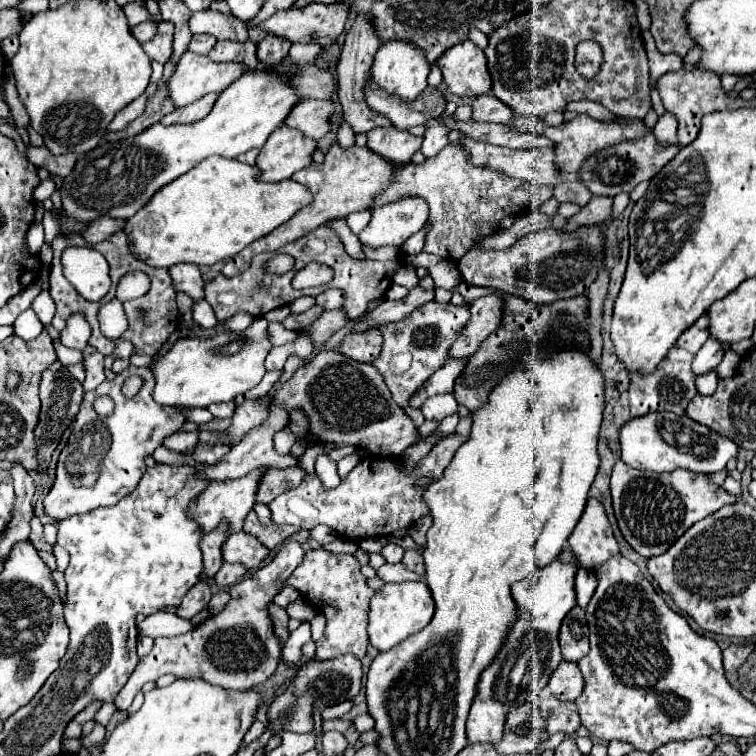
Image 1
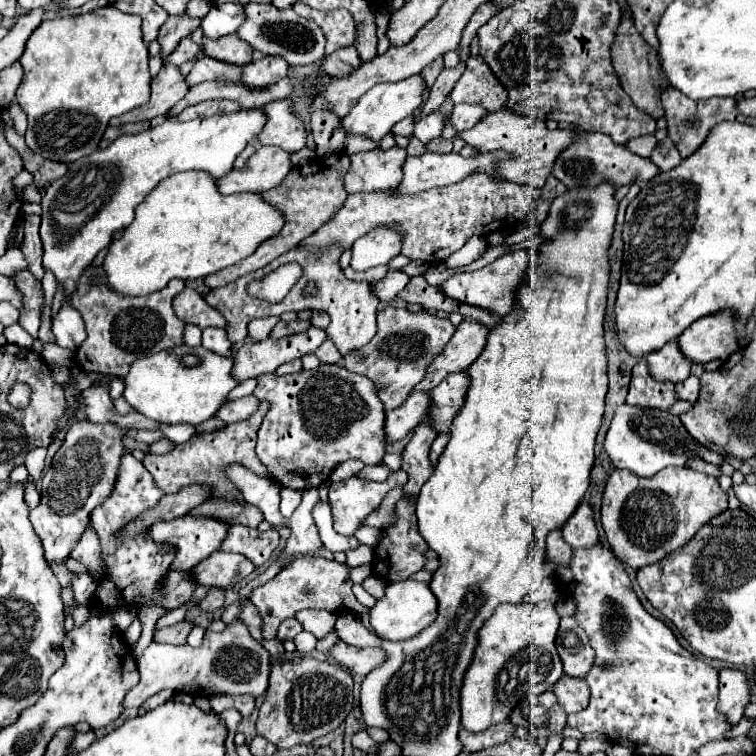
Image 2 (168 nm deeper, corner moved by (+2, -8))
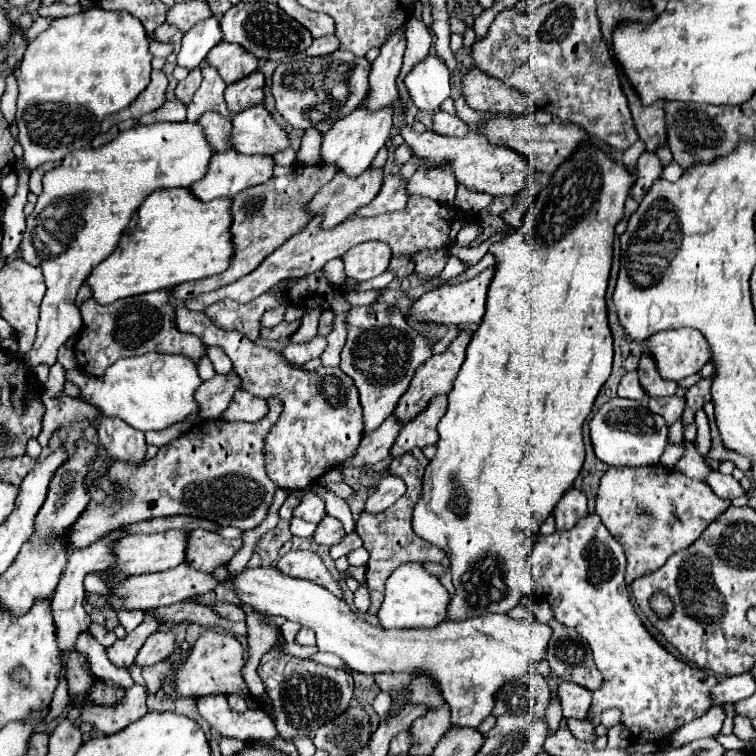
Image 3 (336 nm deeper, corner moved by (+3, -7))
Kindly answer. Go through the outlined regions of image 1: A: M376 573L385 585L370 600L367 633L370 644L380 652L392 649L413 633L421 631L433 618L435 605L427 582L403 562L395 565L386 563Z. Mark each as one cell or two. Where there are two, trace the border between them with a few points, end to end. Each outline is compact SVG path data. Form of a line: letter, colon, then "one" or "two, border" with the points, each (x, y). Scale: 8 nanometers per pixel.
A: two, border (420, 580), (413, 579), (385, 583)

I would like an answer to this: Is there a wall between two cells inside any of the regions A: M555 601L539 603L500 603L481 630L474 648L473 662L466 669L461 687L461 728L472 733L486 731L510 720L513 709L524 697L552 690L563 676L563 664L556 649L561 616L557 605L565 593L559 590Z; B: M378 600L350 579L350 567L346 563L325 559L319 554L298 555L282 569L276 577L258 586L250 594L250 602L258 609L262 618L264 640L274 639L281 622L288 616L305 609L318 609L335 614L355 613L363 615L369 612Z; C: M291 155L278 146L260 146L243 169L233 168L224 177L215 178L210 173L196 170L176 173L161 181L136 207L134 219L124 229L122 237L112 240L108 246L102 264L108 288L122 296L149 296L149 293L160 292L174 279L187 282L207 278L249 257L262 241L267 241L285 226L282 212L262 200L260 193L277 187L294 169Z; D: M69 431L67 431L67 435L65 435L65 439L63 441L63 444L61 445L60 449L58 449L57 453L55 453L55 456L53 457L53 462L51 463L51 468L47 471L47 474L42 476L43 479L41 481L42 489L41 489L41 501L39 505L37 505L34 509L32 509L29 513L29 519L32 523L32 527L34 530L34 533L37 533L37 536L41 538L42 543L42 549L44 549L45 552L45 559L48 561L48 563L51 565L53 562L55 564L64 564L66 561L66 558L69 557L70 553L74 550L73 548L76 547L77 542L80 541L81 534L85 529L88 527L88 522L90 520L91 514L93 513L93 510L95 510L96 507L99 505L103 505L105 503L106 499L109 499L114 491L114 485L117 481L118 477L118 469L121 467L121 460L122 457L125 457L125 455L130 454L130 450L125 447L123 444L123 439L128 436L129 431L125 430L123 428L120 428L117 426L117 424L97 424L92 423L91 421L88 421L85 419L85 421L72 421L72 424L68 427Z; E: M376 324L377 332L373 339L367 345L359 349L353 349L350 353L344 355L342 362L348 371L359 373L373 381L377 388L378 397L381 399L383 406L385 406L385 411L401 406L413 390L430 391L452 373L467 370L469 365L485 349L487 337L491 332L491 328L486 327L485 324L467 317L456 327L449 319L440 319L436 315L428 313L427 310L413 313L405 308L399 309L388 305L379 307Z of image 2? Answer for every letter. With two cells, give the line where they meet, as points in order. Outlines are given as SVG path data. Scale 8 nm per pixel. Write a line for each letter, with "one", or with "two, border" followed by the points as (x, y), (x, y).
A: one
B: two, border (353, 583), (351, 587), (353, 594), (369, 609)
C: two, border (218, 178), (216, 181), (217, 189), (222, 193), (228, 194), (240, 191), (259, 193)
D: one
E: two, border (457, 327), (444, 347), (428, 365), (423, 378), (414, 389)

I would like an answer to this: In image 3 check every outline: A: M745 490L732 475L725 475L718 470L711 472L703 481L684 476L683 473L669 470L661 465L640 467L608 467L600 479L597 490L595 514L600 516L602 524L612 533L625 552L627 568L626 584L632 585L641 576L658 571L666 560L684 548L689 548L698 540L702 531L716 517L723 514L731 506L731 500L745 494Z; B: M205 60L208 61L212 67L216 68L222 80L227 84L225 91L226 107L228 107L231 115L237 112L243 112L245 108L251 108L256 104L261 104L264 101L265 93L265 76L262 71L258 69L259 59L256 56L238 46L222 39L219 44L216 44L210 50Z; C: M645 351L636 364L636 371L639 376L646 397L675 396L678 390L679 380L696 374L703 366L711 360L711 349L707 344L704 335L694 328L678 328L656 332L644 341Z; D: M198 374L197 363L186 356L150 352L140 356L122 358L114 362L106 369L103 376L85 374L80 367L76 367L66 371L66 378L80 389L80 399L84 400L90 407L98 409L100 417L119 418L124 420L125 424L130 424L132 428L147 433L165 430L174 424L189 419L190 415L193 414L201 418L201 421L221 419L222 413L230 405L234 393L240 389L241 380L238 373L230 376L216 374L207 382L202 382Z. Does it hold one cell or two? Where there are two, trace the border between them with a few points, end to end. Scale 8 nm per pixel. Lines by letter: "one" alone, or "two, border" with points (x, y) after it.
A: two, border (702, 481), (718, 496), (730, 500)
B: two, border (258, 71), (253, 71), (238, 81), (227, 85)
C: two, border (645, 351), (654, 362), (657, 372), (664, 379), (669, 379), (676, 383)
D: two, border (202, 382), (194, 393), (196, 413)

